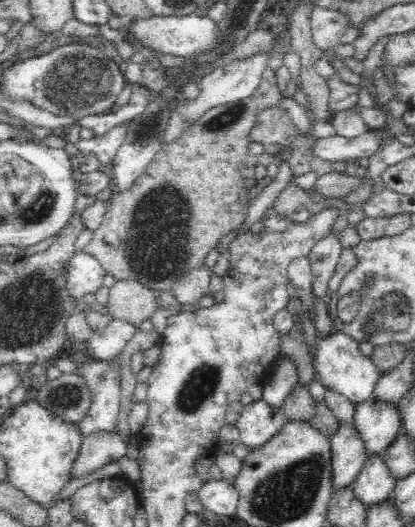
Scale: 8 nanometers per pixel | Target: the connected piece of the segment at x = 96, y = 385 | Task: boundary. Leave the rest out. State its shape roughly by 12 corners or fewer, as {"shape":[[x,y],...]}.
{"shape":[[120,355],[82,367],[52,361],[89,387],[88,415],[77,423],[83,437],[112,431],[120,411]]}

